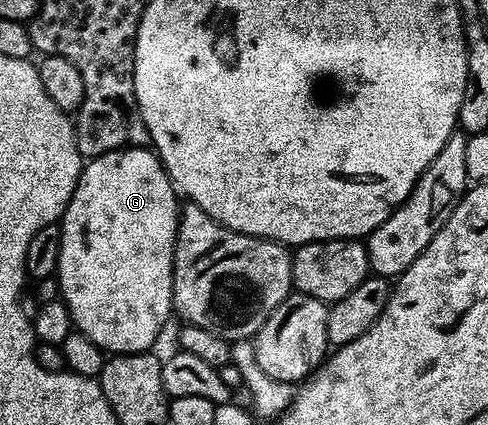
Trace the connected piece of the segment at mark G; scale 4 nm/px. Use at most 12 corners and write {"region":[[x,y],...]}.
{"region":[[85,164],[58,224],[72,328],[149,348],[173,312],[173,186]]}

